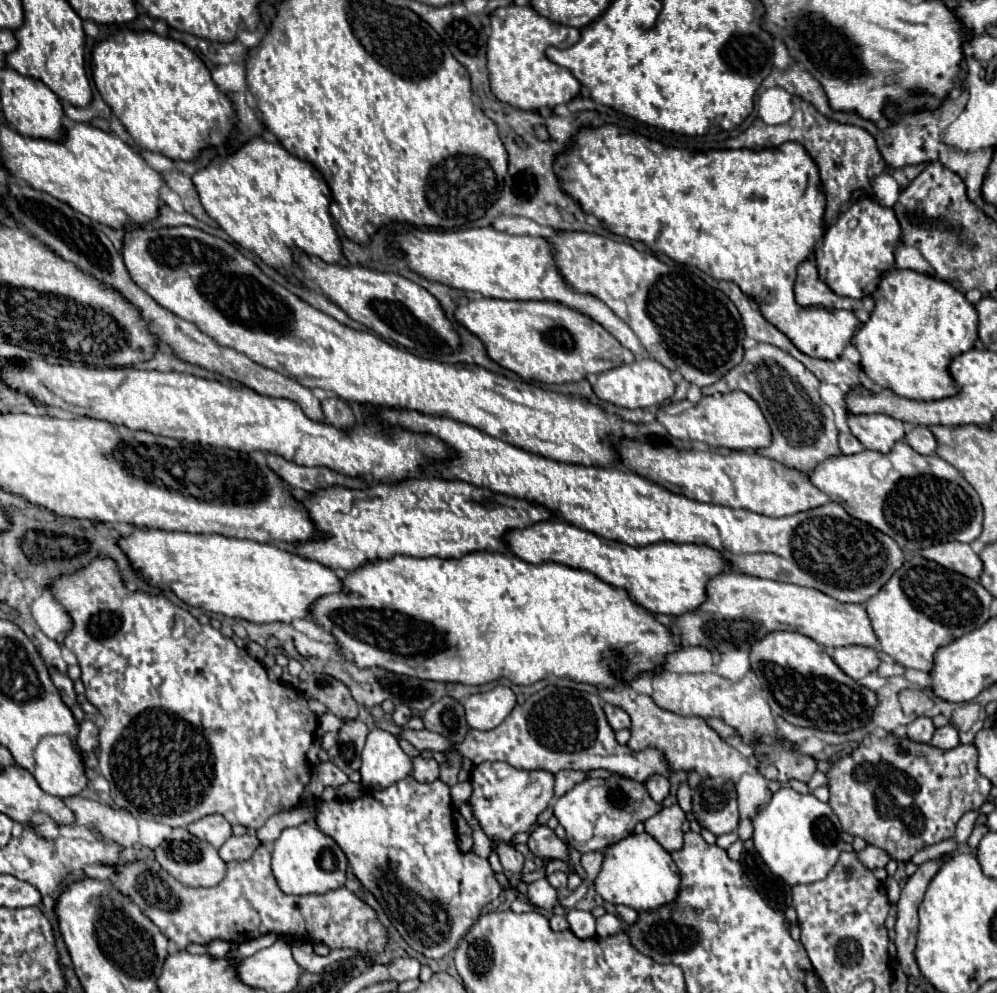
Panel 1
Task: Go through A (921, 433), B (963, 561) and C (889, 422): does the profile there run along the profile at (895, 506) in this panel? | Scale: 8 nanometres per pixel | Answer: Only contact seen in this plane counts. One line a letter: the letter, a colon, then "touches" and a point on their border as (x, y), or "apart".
A: touches (916, 450)
B: touches (944, 542)
C: touches (883, 452)

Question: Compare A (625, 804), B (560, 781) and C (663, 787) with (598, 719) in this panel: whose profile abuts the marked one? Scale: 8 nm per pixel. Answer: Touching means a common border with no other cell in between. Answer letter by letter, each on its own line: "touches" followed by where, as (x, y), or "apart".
A: touches (628, 776)
B: touches (570, 769)
C: touches (656, 774)

